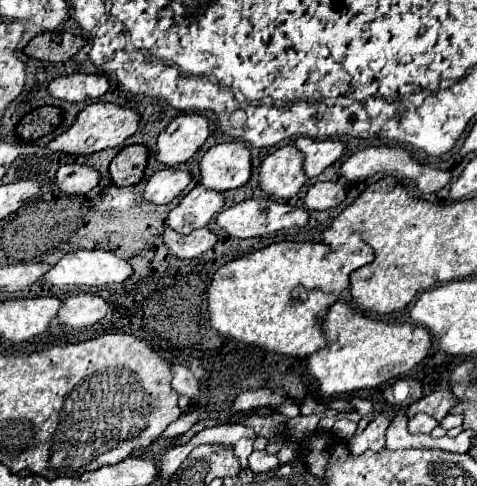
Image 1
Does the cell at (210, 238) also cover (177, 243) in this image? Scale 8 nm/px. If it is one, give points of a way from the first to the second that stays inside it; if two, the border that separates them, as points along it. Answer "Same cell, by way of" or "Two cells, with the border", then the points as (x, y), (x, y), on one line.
Same cell, by way of (177, 248)

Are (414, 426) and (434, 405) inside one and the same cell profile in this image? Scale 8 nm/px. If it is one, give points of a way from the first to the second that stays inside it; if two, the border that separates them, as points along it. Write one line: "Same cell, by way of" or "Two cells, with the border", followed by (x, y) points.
Two cells, with the border (409, 419), (412, 418), (412, 416), (415, 416), (416, 414), (423, 412), (432, 416), (432, 418), (435, 418), (439, 423)

